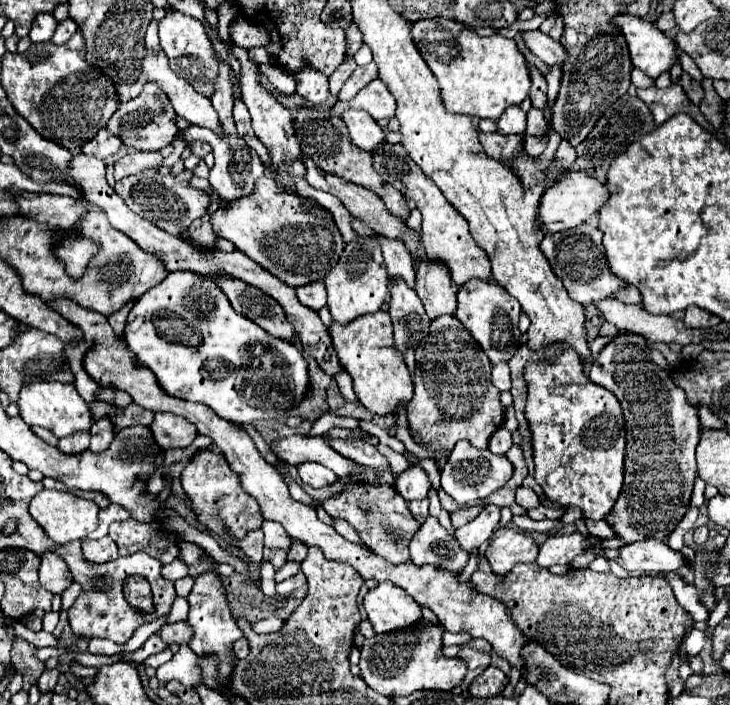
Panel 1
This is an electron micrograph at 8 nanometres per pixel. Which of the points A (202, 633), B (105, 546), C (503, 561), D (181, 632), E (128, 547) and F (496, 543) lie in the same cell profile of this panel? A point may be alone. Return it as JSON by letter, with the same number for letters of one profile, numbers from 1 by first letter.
{"A":1,"B":2,"C":3,"D":4,"E":5,"F":3}

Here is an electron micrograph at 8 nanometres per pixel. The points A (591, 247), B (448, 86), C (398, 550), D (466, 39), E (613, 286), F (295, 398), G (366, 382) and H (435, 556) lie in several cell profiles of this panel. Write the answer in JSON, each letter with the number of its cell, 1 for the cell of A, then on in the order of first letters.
{"A":1,"B":2,"C":3,"D":2,"E":1,"F":4,"G":5,"H":6}

